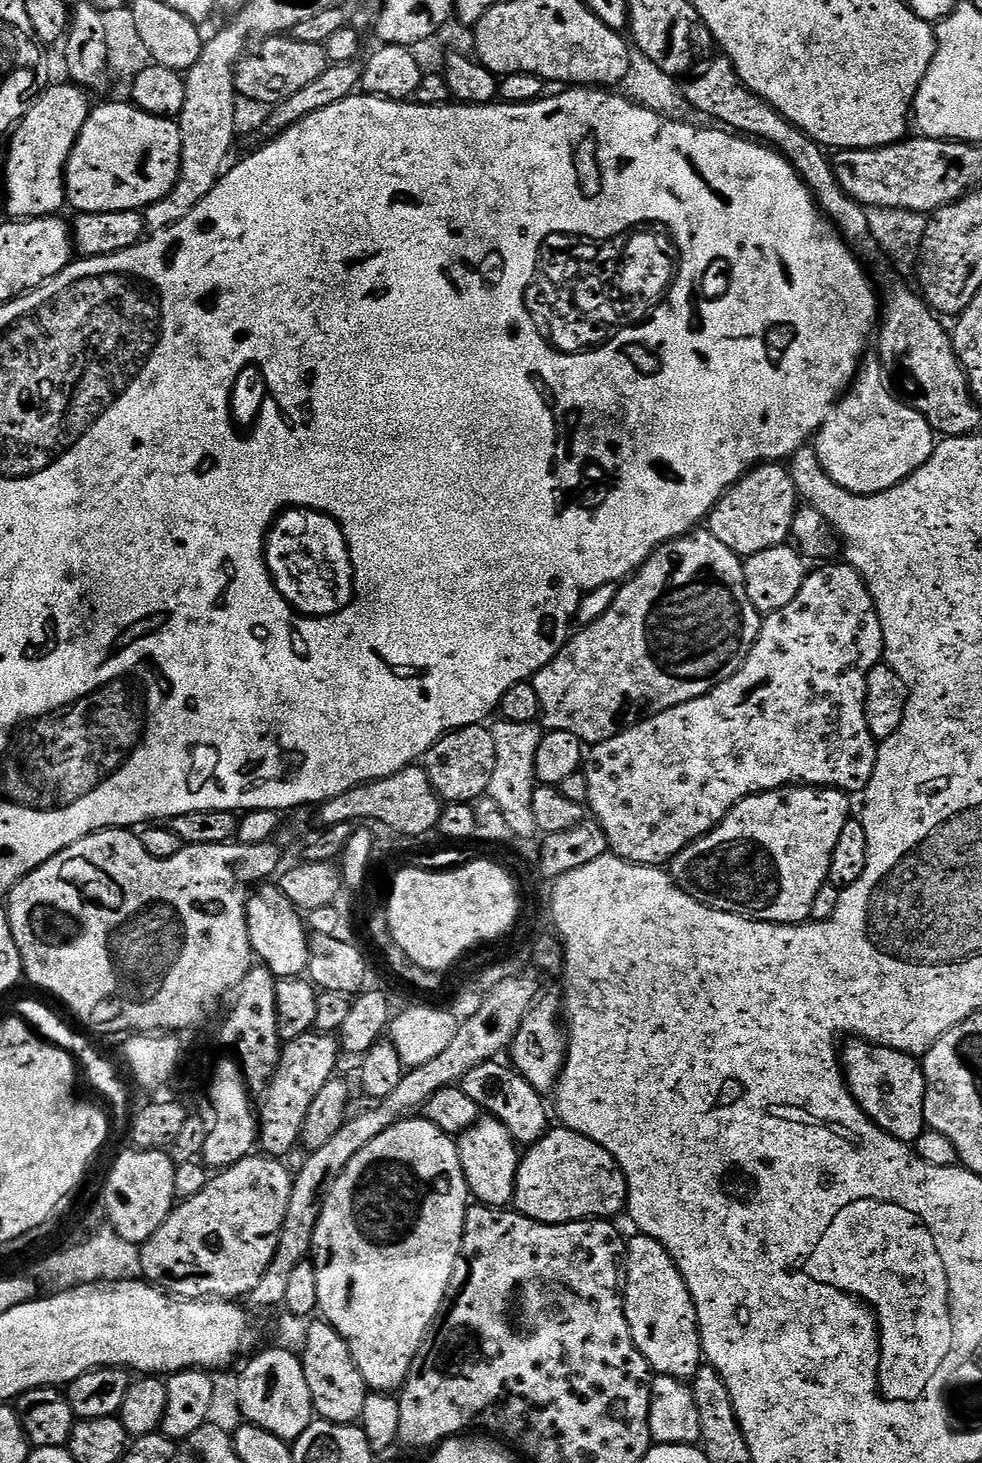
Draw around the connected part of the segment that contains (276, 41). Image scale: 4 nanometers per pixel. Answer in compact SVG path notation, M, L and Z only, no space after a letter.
M288 34L267 37L261 44L264 45L260 48L260 56L245 55L235 67L237 93L256 104L281 104L286 98L298 94L298 90L310 86L310 82L320 77L330 63L323 44L298 42Z

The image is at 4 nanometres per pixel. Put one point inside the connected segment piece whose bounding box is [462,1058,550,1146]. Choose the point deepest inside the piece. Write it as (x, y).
(500, 1087)

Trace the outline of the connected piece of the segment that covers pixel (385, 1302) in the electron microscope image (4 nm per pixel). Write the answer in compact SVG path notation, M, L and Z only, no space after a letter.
M416 1119L399 1120L390 1130L378 1134L374 1142L358 1150L350 1158L350 1166L334 1182L320 1211L319 1231L328 1232L328 1252L332 1255L328 1269L322 1272L320 1298L332 1307L331 1319L358 1353L364 1376L376 1390L396 1390L407 1381L434 1325L445 1311L448 1287L460 1251L466 1248L470 1187L460 1144L452 1141L455 1139L435 1121Z

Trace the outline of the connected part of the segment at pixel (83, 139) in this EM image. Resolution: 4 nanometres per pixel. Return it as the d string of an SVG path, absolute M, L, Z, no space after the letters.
M131 102L99 104L86 118L64 168L64 191L77 213L131 212L163 200L180 176L182 138L175 119L146 114Z

